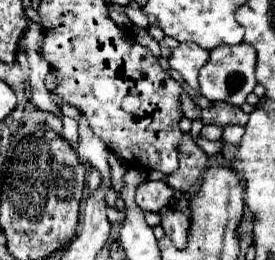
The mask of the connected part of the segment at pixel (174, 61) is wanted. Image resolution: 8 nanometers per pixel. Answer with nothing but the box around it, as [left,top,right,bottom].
[169,42,209,92]

